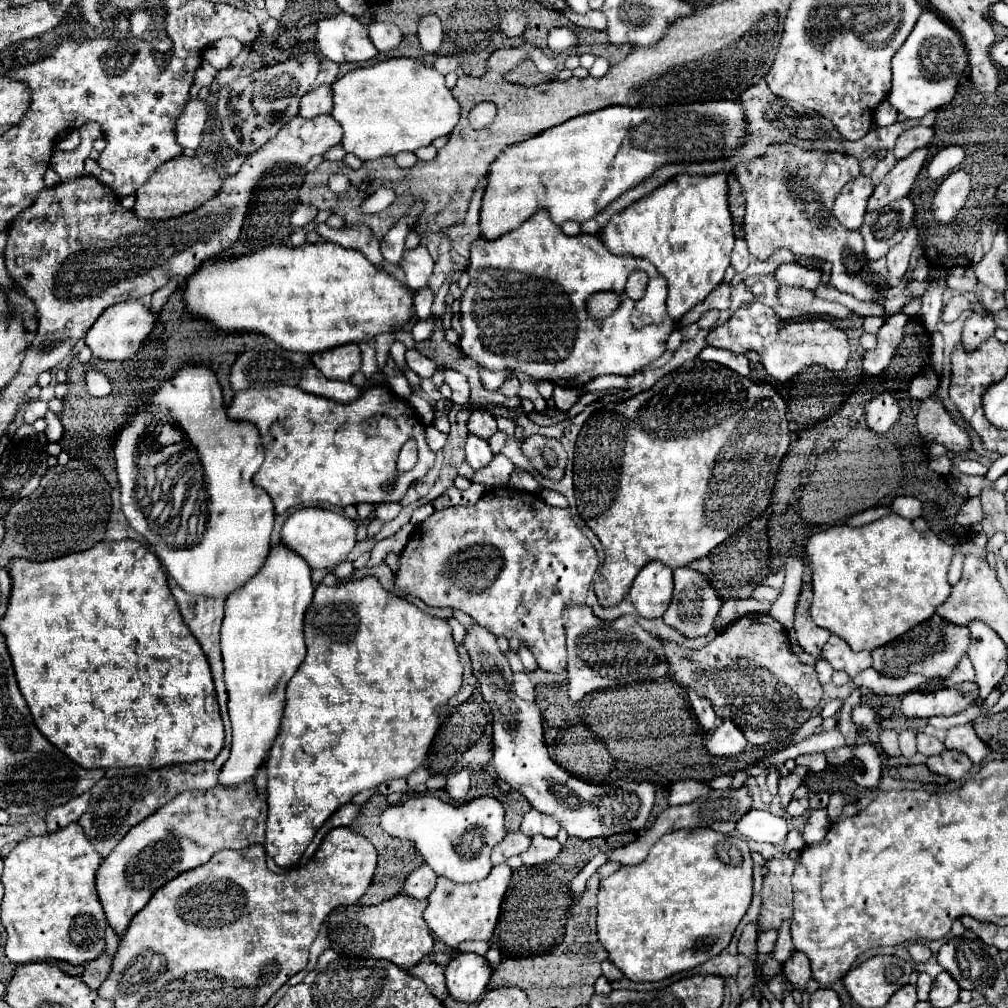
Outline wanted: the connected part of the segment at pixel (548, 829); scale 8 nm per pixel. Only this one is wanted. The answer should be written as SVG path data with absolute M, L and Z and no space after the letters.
M535 809L527 811L523 815L523 823L521 823L521 833L525 833L527 837L533 837L533 835L545 835L545 837L555 837L559 831L559 823L549 817L549 815L543 815Z

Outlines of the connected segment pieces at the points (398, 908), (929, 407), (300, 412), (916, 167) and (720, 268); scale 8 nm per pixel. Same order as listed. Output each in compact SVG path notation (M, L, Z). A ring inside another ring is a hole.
M395 895L379 905L351 905L337 907L329 913L327 919L327 935L331 941L331 949L339 955L363 957L363 959L385 959L395 963L401 969L411 969L419 961L423 961L433 951L433 935L423 921L423 911L427 901L417 901L407 895Z
M933 397L923 401L923 413L919 413L919 433L929 443L941 443L949 451L965 451L971 441L961 427L951 419L947 409Z
M273 387L273 391L239 391L231 405L229 405L229 411L227 415L231 419L237 419L237 421L249 421L257 427L259 435L261 435L261 443L265 447L265 461L261 465L261 469L255 473L253 477L253 483L261 489L267 491L267 495L271 497L273 505L275 505L275 513L285 513L289 507L295 507L295 505L301 505L301 503L331 503L331 505L339 505L339 507L347 507L347 505L357 505L357 503L387 503L387 501L401 501L403 495L407 493L407 489L419 481L421 477L425 477L425 473L433 467L435 463L435 453L429 449L427 441L425 441L425 427L421 423L421 419L417 417L417 413L405 405L405 401L401 401L399 397L395 397L391 391L387 391L385 387L371 387L369 391L365 391L365 395L361 395L361 399L355 399L353 403L337 403L337 401L329 401L325 397L317 397L317 395L311 395L299 387ZM409 439L415 439L417 445L419 445L419 461L417 465L413 467L413 471L407 471L407 473L401 473L397 469L397 455L401 451L401 447L405 445L405 441ZM387 481L393 481L393 487L391 489L385 489L385 483Z
M917 149L909 157L897 161L895 167L885 175L885 179L873 189L867 201L867 211L883 209L887 203L903 195L909 195L909 191L913 189L915 177L921 171L927 155L929 155L929 149Z
M727 175L675 177L617 213L603 229L601 239L613 255L633 255L651 261L669 285L669 317L681 319L721 283L729 267L735 235L727 205Z

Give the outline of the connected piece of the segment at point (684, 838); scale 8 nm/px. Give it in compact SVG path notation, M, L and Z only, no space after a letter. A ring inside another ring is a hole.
M696 828L681 829L681 831L673 831L665 837L661 837L649 851L647 859L639 865L631 865L631 867L621 867L619 871L615 871L611 877L603 879L597 891L597 937L599 943L605 947L605 951L609 953L609 961L623 971L623 975L635 983L649 983L649 981L661 981L667 979L675 973L681 971L691 971L697 965L717 957L729 943L731 937L739 925L739 921L743 919L749 903L751 903L751 871L753 871L753 861L751 861L751 853L747 847L747 841L741 837L733 837L733 835L725 835L725 833L717 833L712 829Z

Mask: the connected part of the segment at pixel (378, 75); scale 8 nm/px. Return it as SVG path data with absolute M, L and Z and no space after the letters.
M387 59L371 67L359 67L345 73L331 85L333 95L333 119L343 127L343 149L357 155L361 161L379 159L385 155L397 155L401 151L417 151L431 145L437 137L449 135L459 121L459 103L445 87L445 77L435 69L425 67L417 59Z

